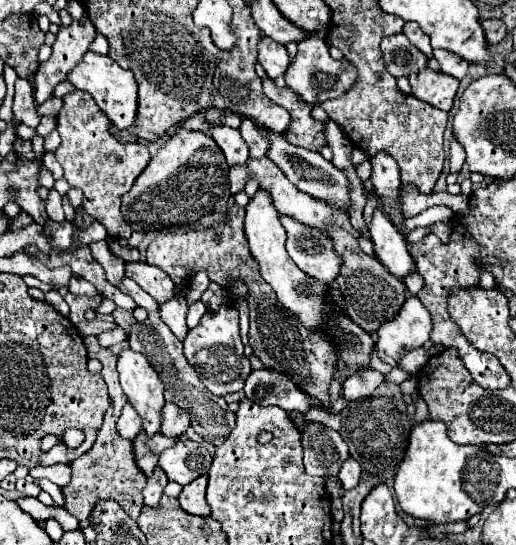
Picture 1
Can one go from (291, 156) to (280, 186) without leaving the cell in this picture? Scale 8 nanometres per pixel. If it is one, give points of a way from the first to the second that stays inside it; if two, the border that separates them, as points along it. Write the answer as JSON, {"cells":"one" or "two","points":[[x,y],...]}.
{"cells":"two","points":[[266,156],[284,172],[284,175],[293,183],[293,186],[297,187],[297,190],[303,191],[306,195],[311,195],[314,199],[318,199]]}

